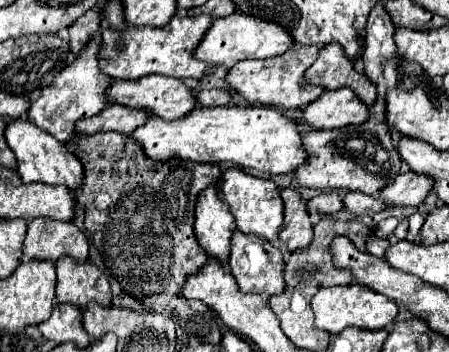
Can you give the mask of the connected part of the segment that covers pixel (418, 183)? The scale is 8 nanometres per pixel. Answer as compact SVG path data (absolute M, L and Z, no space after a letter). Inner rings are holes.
M415 172L397 174L393 182L379 190L377 198L389 206L417 206L425 200L427 192L433 188L433 182Z

